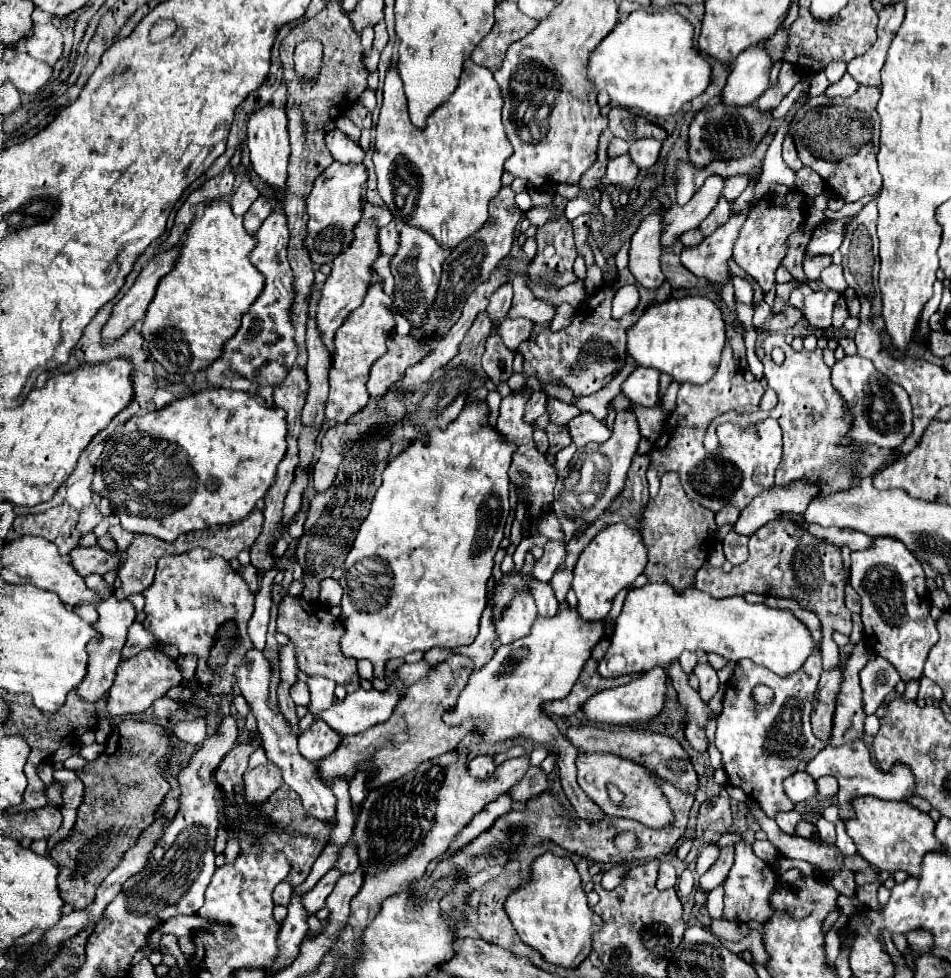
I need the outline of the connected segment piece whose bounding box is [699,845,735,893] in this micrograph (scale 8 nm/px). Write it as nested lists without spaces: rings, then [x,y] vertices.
[[[727,845],[727,847],[721,847],[721,853],[717,857],[717,861],[711,865],[711,869],[699,879],[699,889],[703,893],[709,893],[711,889],[715,889],[717,885],[721,885],[733,865],[733,859],[735,859],[735,845]]]

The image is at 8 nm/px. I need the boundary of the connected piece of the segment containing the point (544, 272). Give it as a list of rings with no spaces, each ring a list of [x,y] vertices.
[[[565,217],[549,219],[537,229],[537,255],[529,265],[533,281],[545,281],[553,287],[575,283],[573,261],[577,257],[573,243],[573,229]]]

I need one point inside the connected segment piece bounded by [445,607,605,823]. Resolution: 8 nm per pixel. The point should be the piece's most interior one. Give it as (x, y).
(505, 698)

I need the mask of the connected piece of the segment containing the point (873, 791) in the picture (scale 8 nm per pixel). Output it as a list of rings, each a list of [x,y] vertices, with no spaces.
[[[855,739],[853,743],[841,745],[841,747],[825,747],[809,765],[807,765],[807,773],[813,779],[819,779],[823,775],[833,775],[839,781],[838,790],[838,812],[841,821],[853,819],[855,811],[851,807],[851,801],[857,797],[865,797],[865,795],[873,795],[873,797],[881,797],[881,799],[889,799],[889,801],[903,801],[909,799],[913,795],[913,787],[915,787],[915,779],[911,769],[907,769],[905,765],[895,765],[889,773],[883,773],[881,769],[877,769],[871,763],[869,757],[869,749],[863,743],[863,739]]]

